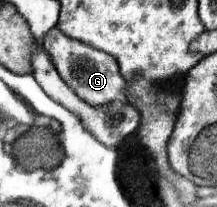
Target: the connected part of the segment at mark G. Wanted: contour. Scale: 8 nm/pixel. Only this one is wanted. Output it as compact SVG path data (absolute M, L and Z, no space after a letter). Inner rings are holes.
M58 27L50 29L44 39L42 39L42 47L48 53L52 65L56 67L56 71L60 73L60 77L68 83L68 87L86 103L90 105L102 105L102 103L112 103L112 101L126 101L122 87L124 87L124 77L118 71L118 63L112 55L88 47L82 41L76 41L68 35L64 35Z

